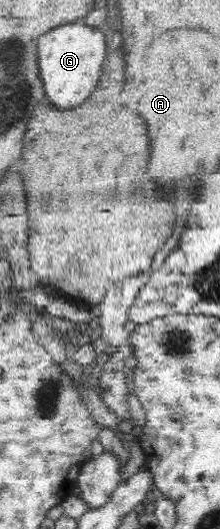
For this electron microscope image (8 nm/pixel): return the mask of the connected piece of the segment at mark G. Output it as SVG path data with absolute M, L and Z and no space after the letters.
M80 21L39 37L39 77L55 109L75 109L95 91L104 69L106 49L103 31Z

